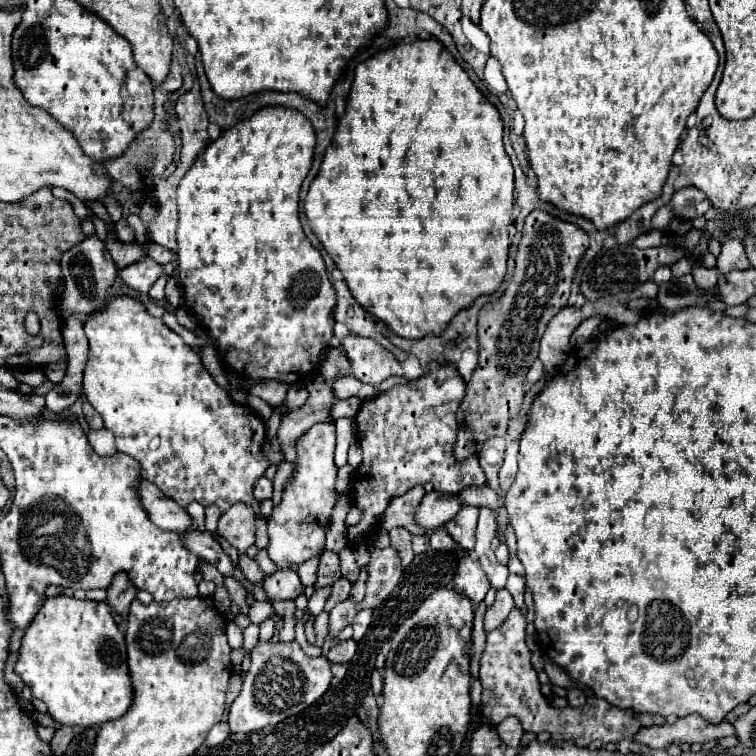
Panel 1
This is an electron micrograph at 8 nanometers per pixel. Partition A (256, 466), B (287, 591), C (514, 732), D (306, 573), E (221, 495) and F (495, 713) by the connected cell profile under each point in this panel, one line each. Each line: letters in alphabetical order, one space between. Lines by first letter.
A E
B
C
D
F

